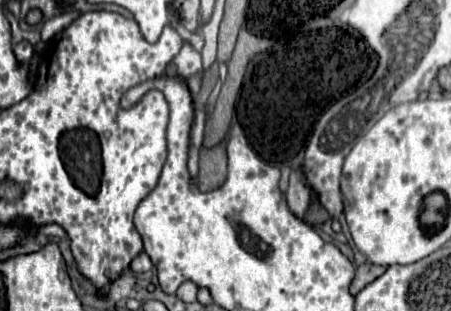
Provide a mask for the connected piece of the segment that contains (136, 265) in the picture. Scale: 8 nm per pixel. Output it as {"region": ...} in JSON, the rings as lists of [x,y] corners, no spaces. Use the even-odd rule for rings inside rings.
{"region":[[[140,252],[134,260],[132,260],[132,264],[130,264],[130,270],[132,272],[146,272],[146,270],[150,270],[152,268],[152,262],[150,262],[150,258],[148,258],[148,254],[146,252]]]}

